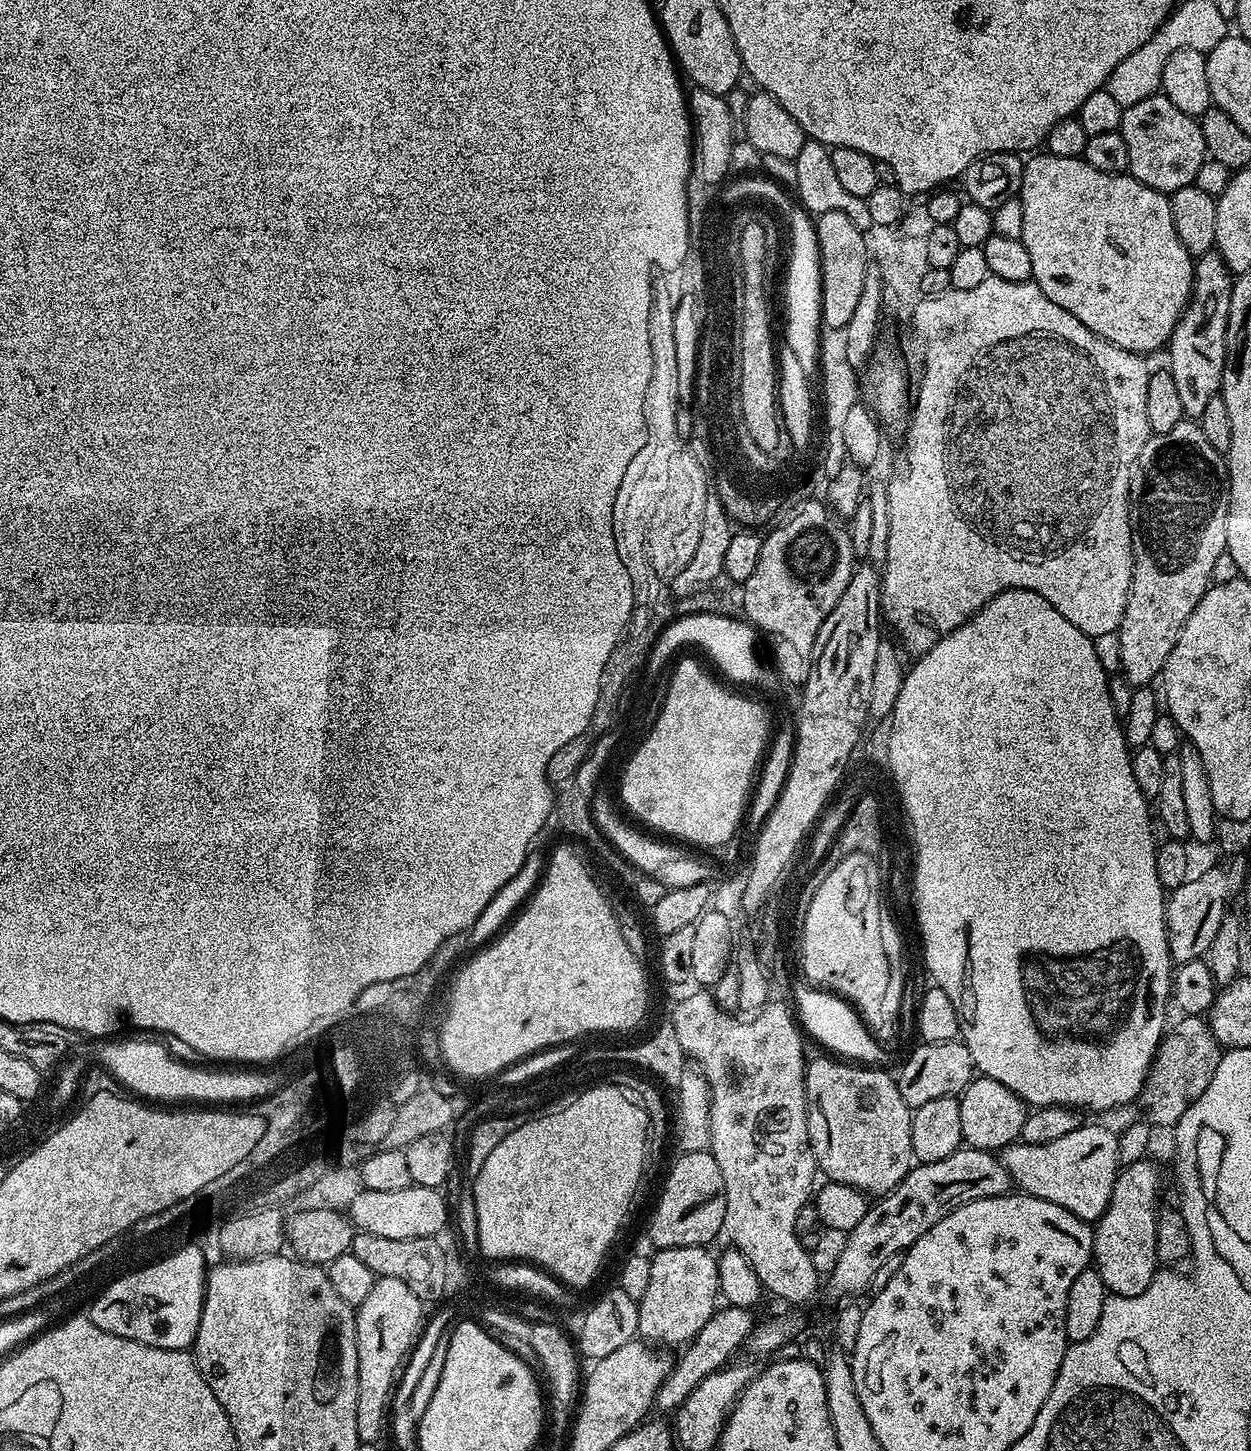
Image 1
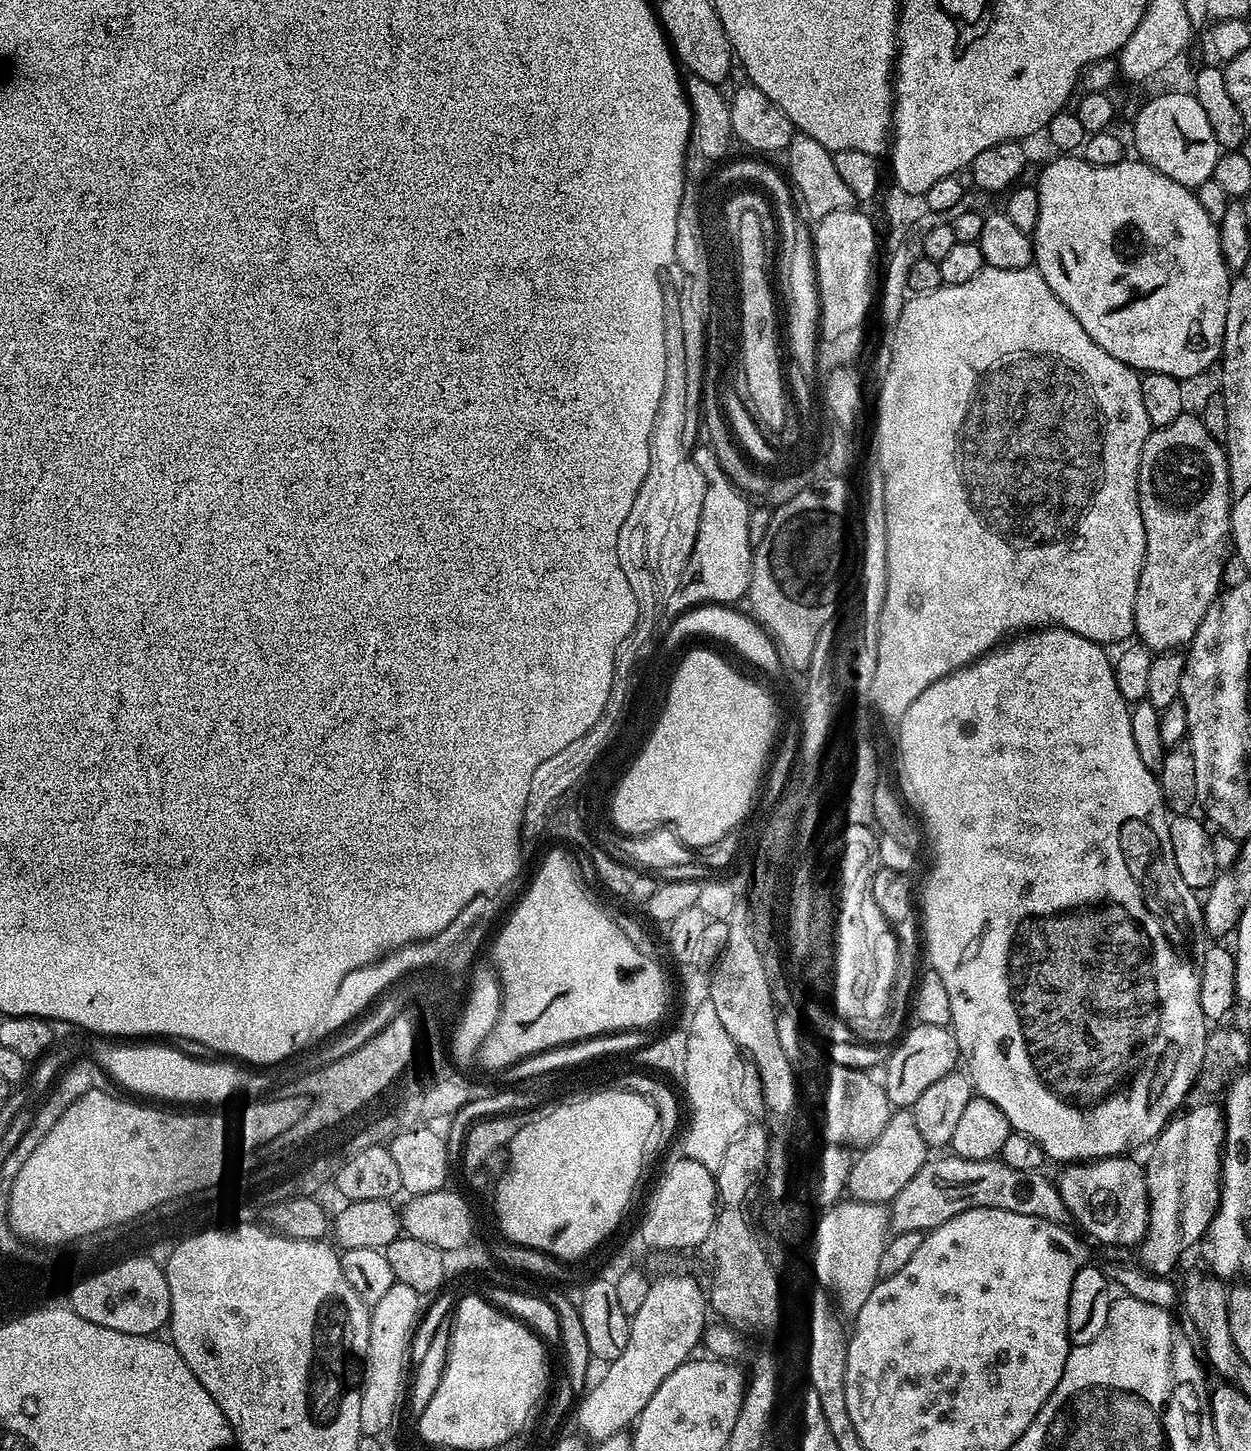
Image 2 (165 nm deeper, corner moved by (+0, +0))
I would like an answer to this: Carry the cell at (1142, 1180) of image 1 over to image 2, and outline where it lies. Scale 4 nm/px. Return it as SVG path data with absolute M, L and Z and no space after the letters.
M1219 1103L1196 1104L1192 1112L1187 1110L1169 1120L1151 1145L1148 1160L1144 1164L1144 1177L1148 1191L1148 1229L1138 1245L1139 1267L1156 1276L1171 1277L1176 1263L1187 1248L1201 1243L1208 1233L1210 1222L1220 1205L1220 1166L1224 1154L1224 1110Z

